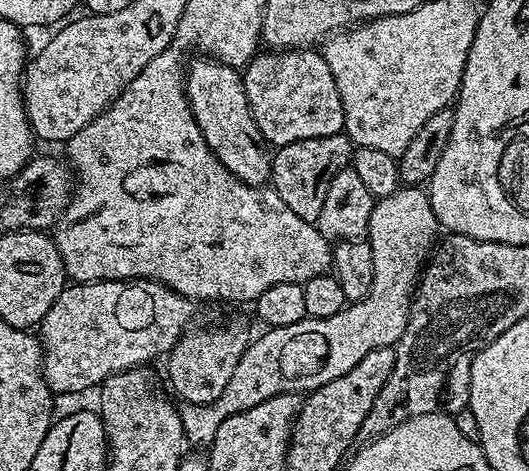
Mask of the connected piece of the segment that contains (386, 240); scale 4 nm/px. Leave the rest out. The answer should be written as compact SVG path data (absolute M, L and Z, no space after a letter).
M402 187L396 189L391 195L376 198L367 234L367 240L371 243L371 255L375 255L375 280L371 283L371 291L368 295L361 301L346 304L345 309L339 311L339 315L331 315L327 319L306 317L305 320L291 323L287 327L266 328L265 334L259 339L254 338L245 349L243 357L239 359L239 364L235 367L234 374L231 375L230 382L227 383L227 387L223 387L223 393L214 404L182 404L180 406L178 413L183 423L186 444L192 448L195 446L207 449L214 441L219 424L231 414L250 410L251 407L258 406L259 403L266 402L277 394L303 395L313 392L351 371L351 368L371 351L378 350L379 347L396 346L407 327L409 307L413 303L413 295L423 272L423 266L432 254L438 237L437 216L435 211L431 211L429 195L424 188Z

